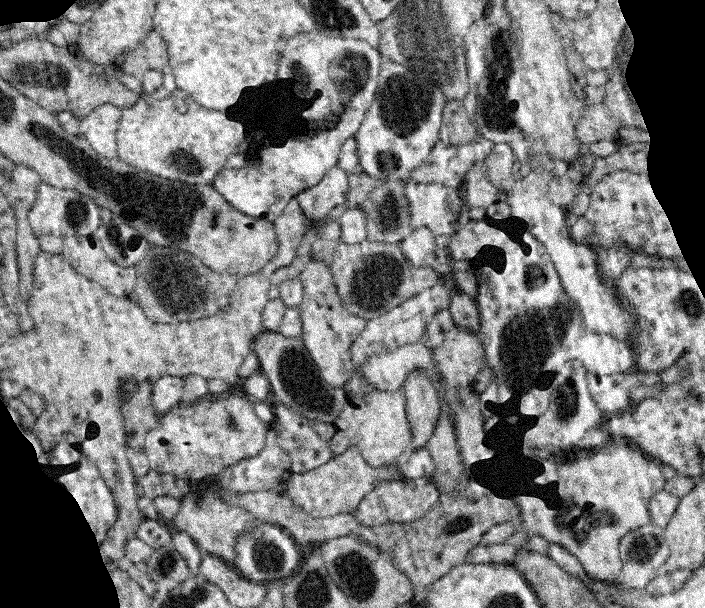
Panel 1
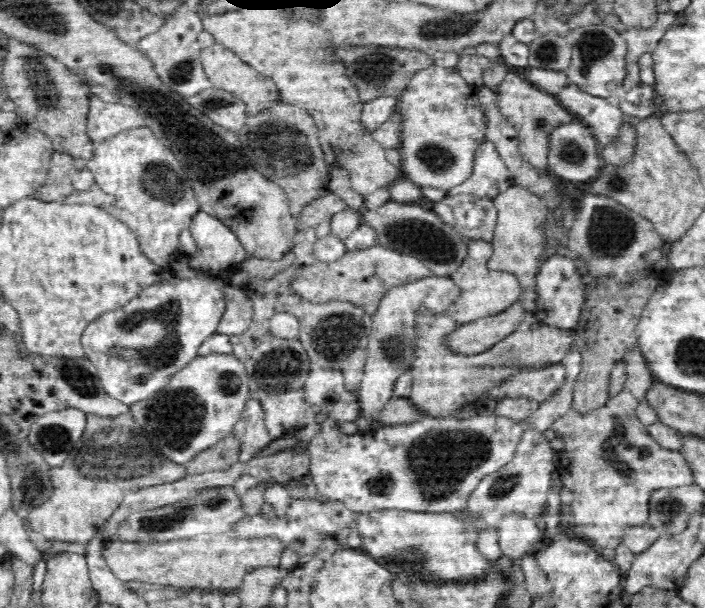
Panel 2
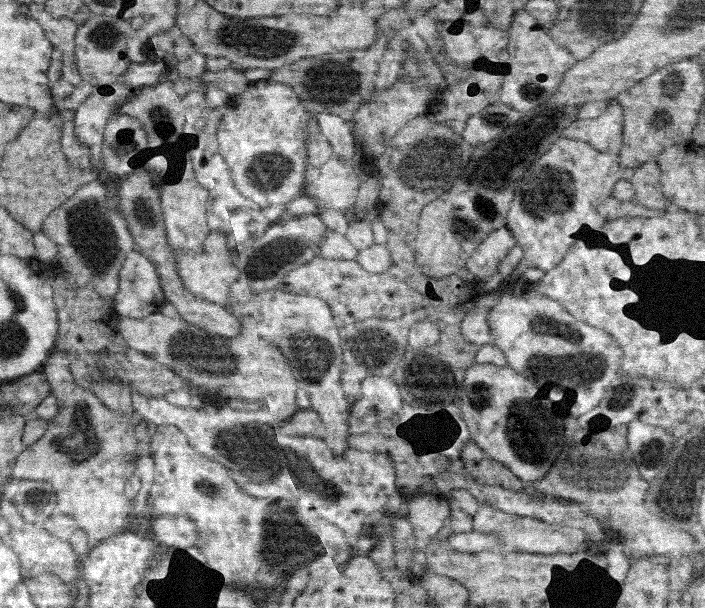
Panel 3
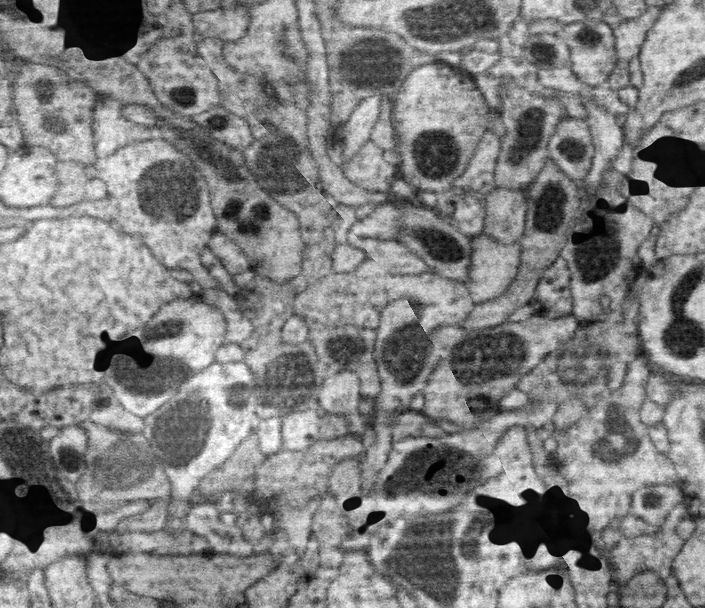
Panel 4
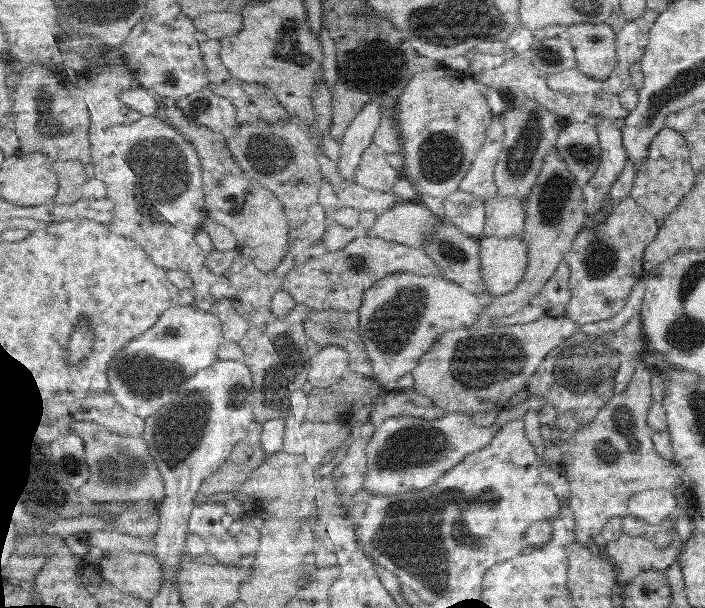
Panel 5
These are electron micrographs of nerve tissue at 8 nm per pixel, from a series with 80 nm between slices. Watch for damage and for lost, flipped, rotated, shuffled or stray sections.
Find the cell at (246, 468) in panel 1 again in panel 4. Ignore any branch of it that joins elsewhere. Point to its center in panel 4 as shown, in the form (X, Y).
(480, 177)

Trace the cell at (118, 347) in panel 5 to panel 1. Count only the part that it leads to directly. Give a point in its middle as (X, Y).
(223, 44)

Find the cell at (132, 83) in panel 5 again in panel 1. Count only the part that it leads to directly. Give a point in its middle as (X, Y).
(99, 127)

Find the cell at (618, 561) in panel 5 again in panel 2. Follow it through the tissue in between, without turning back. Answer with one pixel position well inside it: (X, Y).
(665, 565)

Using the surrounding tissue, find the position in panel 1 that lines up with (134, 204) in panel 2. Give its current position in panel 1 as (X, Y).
(190, 126)

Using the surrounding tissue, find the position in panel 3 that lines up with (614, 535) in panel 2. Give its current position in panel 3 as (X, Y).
(86, 524)

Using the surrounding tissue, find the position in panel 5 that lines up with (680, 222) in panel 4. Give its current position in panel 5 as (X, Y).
(682, 221)

